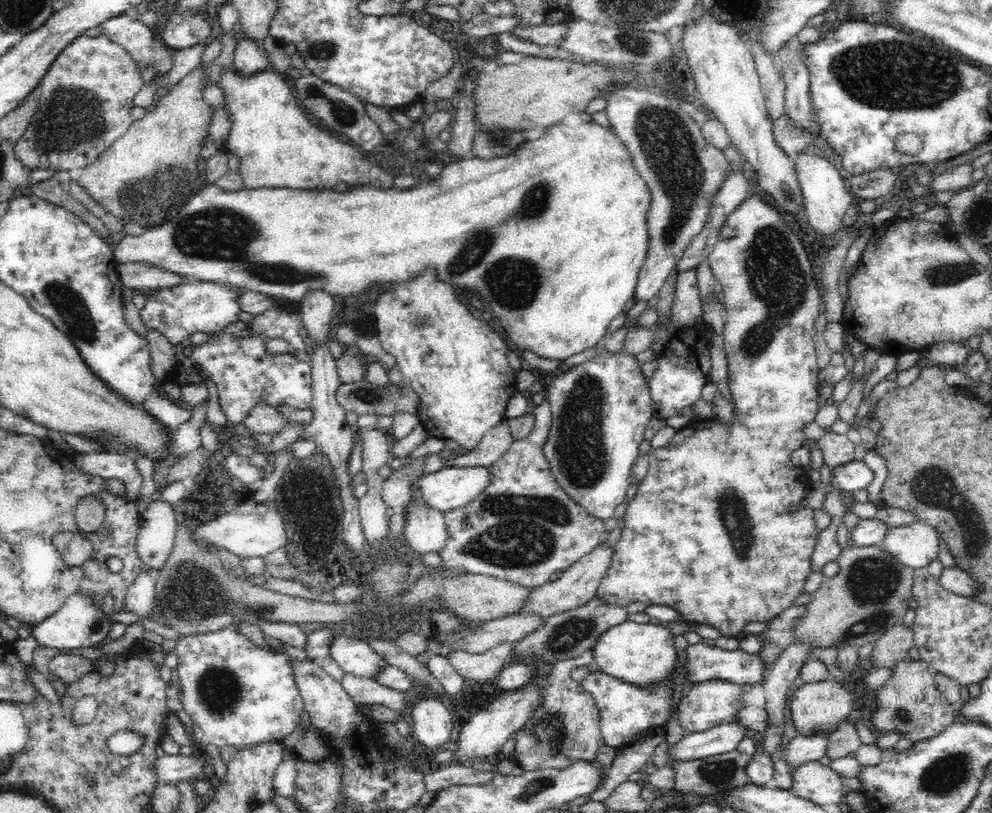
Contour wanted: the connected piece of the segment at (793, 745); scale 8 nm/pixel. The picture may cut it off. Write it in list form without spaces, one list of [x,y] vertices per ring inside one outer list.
[[[822,730],[816,734],[797,734],[790,740],[783,751],[783,757],[786,759],[785,764],[789,766],[789,771],[792,773],[798,766],[820,761],[826,755],[830,734],[832,732]]]

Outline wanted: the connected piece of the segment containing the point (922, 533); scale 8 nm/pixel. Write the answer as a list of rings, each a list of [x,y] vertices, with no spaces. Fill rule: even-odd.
[[[914,521],[910,525],[890,527],[879,547],[913,569],[927,567],[938,556],[940,533],[929,524]]]

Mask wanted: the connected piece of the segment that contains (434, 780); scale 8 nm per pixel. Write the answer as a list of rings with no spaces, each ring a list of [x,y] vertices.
[[[441,766],[435,772],[426,771],[424,784],[428,792],[437,792],[450,785],[481,785],[487,783],[496,774],[496,769],[488,772],[474,769],[474,767]]]

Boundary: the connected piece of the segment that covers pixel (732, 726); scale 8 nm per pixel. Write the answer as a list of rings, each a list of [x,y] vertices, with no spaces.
[[[735,719],[702,732],[692,732],[668,748],[668,759],[672,763],[678,763],[733,752],[737,750],[747,730],[748,728],[738,725]]]

